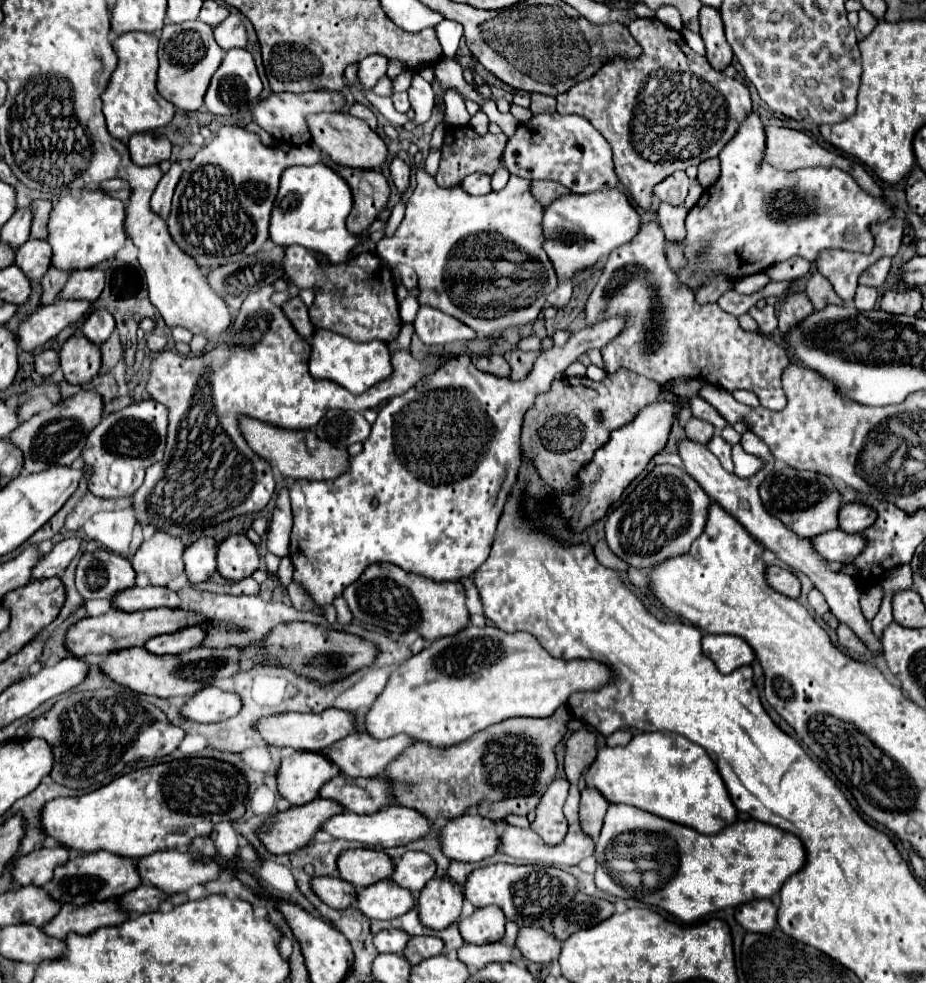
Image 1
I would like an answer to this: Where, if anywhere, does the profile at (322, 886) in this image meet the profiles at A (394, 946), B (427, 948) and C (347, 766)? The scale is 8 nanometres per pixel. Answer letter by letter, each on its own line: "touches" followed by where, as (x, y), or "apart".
A: apart
B: apart
C: apart

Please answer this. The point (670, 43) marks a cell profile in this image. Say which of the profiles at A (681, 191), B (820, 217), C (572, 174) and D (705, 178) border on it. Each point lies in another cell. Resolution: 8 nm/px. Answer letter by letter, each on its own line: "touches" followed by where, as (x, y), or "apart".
A: touches (662, 180)
B: touches (734, 136)
C: touches (601, 134)
D: touches (707, 158)

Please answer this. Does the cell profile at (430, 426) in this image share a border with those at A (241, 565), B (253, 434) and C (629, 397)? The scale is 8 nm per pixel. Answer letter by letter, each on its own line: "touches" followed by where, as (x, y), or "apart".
A: apart
B: touches (328, 478)
C: touches (529, 409)

